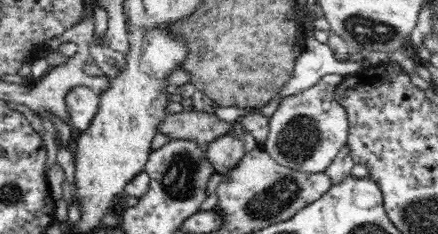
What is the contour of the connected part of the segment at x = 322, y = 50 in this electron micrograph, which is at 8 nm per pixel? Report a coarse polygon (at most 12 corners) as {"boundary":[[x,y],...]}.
{"boundary":[[307,36],[278,103],[314,87],[322,76],[345,78],[359,62],[339,62],[327,44]]}

